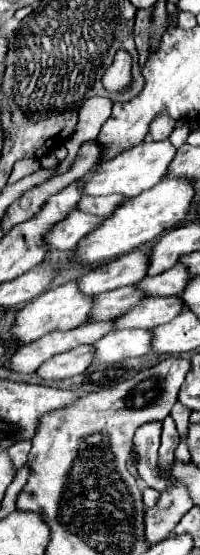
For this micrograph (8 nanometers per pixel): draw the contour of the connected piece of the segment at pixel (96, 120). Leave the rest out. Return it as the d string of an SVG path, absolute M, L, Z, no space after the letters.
M90 97L84 105L80 105L78 125L74 129L74 135L66 141L68 157L62 161L58 173L66 171L70 167L70 163L74 161L74 157L84 141L90 141L100 133L102 125L110 117L110 109L112 109L112 101L108 97Z

